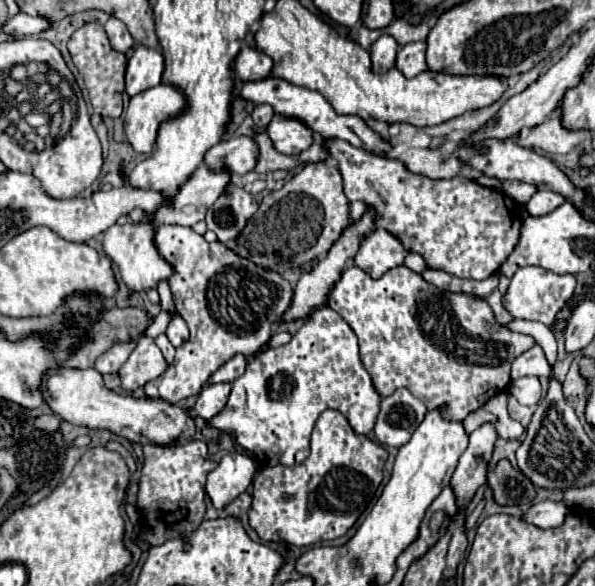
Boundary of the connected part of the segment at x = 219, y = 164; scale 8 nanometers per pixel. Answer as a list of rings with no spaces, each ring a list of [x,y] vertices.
[[[252,137],[224,139],[206,151],[204,163],[214,173],[228,171],[236,179],[236,177],[254,169],[254,165],[256,165],[256,143],[252,141]]]

